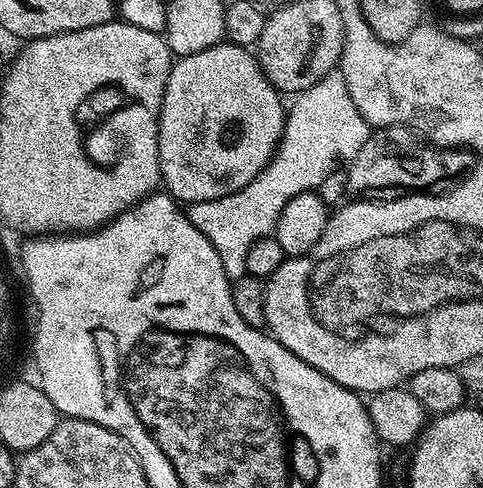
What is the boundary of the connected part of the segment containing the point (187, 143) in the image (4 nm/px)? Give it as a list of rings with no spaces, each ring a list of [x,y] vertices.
[[[220,42],[201,54],[178,57],[171,65],[159,115],[159,174],[161,184],[184,205],[209,202],[233,194],[253,178],[263,176],[279,147],[285,123],[285,100],[265,78],[254,51]]]

